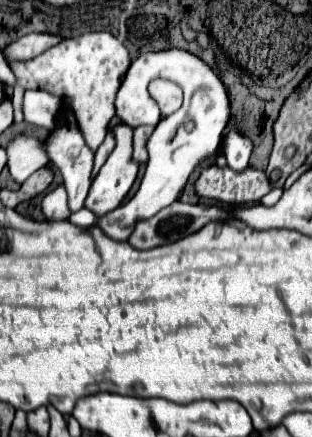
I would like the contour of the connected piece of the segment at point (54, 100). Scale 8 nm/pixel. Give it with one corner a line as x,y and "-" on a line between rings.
41,89
25,91
23,113
25,113
27,123
41,125
51,131
57,125
61,107
63,107
63,101
55,95
49,95
47,91
41,91

